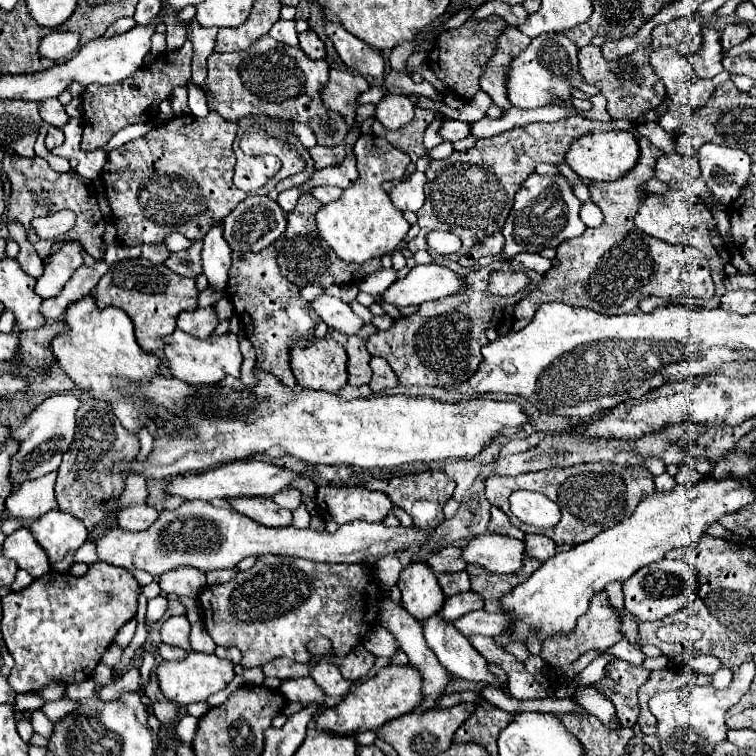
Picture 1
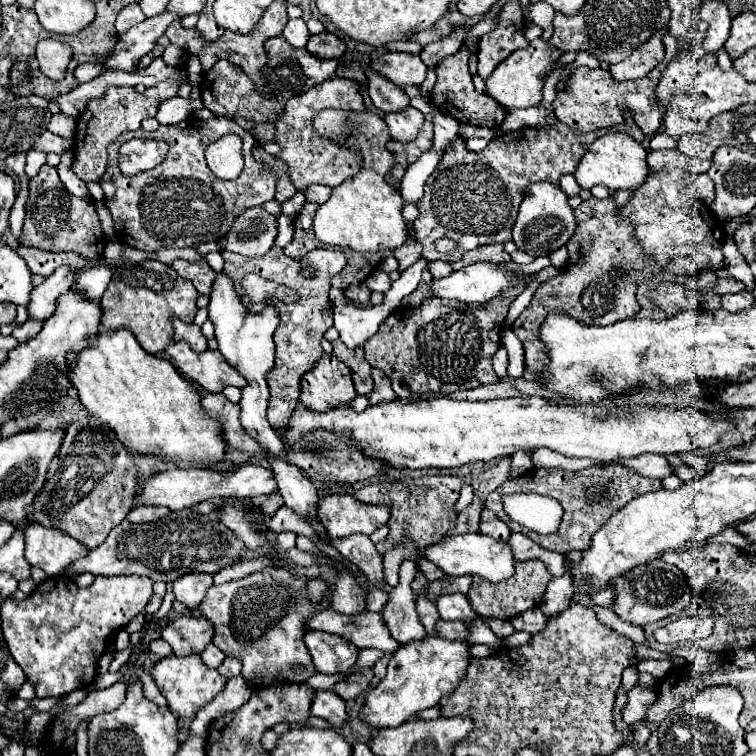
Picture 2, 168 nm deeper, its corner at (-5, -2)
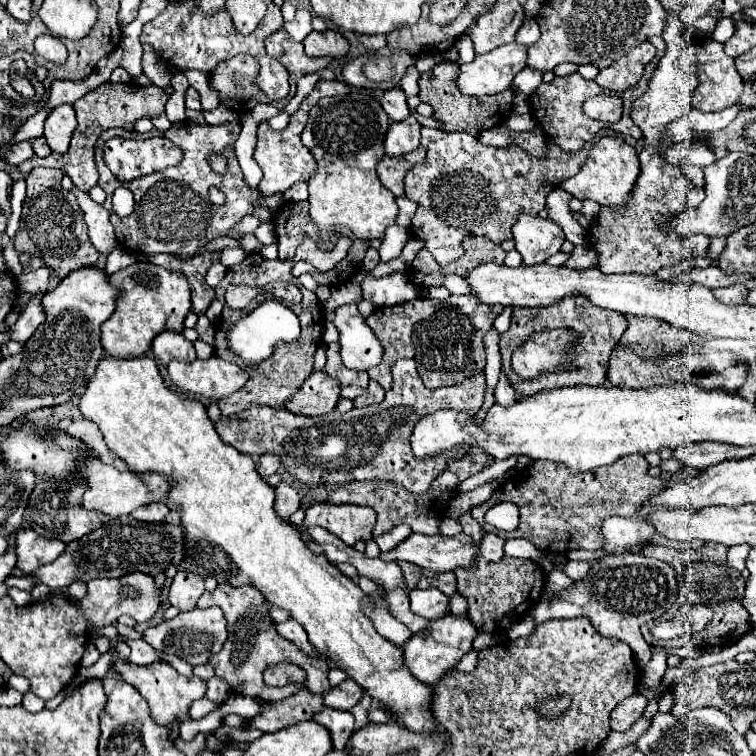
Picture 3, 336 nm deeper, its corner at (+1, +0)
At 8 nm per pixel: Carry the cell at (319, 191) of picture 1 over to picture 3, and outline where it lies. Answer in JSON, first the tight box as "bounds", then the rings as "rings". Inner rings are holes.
{"bounds":[284,182,308,202],"rings":[[[296,182],[290,190],[284,192],[284,198],[286,200],[292,200],[292,202],[308,200],[308,186],[306,186],[306,182]]]}

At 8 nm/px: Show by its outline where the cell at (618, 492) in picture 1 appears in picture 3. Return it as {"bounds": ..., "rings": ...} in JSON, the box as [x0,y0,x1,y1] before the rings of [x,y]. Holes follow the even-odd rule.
{"bounds":[472,454,664,552],"rings":[[[630,454],[618,458],[610,466],[590,470],[584,474],[574,474],[560,466],[558,462],[538,460],[532,468],[512,474],[498,492],[484,504],[472,508],[474,520],[484,526],[486,532],[498,532],[502,538],[526,538],[534,542],[542,552],[568,552],[574,548],[600,550],[602,536],[600,526],[608,516],[630,516],[636,512],[640,502],[648,500],[664,488],[662,478],[652,478],[648,474],[648,462],[642,454]],[[496,502],[514,502],[520,508],[520,524],[514,532],[496,530],[484,518],[490,506]]]}

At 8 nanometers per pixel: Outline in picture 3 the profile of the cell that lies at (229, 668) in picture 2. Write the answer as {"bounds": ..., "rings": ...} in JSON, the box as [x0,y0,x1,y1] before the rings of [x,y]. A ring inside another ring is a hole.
{"bounds":[206,676,232,702],"rings":[[[212,676],[212,678],[208,680],[208,692],[206,692],[206,698],[216,700],[216,702],[226,702],[230,694],[232,694],[230,684],[228,684],[228,682],[224,682],[222,678]]]}

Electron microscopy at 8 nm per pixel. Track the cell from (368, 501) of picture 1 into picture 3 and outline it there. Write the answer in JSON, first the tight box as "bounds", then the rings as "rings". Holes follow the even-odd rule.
{"bounds":[304,502,376,546],"rings":[[[320,502],[306,510],[304,526],[322,526],[336,534],[344,544],[354,546],[358,540],[370,540],[376,514],[370,508],[352,504]]]}

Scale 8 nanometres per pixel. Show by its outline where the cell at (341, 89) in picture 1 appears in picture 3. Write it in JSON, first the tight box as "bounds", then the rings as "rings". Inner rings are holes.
{"bounds":[254,80,350,196],"rings":[[[320,80],[320,82],[316,84],[314,92],[304,98],[304,102],[300,104],[298,112],[294,112],[294,114],[290,116],[290,122],[288,122],[288,126],[286,126],[284,130],[276,132],[276,130],[270,128],[268,122],[258,124],[258,146],[256,146],[254,158],[256,158],[258,166],[260,166],[262,172],[264,172],[264,178],[262,178],[262,182],[258,184],[258,190],[260,190],[262,194],[270,196],[270,194],[274,194],[274,192],[284,192],[284,190],[288,190],[294,182],[312,178],[312,174],[314,174],[314,170],[316,170],[316,162],[314,162],[314,156],[310,154],[310,150],[306,150],[306,146],[304,146],[302,140],[300,140],[302,128],[304,128],[304,124],[306,124],[306,120],[308,120],[308,112],[310,112],[310,108],[312,108],[320,98],[338,96],[338,94],[348,94],[348,92],[350,92],[350,88],[348,88],[344,82],[338,82],[338,80],[332,80],[332,82]]]}

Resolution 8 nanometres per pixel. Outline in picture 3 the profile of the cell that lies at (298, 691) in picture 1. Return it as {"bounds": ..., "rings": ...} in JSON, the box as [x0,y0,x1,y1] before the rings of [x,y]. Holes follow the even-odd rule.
{"bounds":[314,706,354,750],"rings":[[[324,706],[320,712],[314,714],[314,720],[318,724],[322,724],[324,728],[328,728],[328,732],[332,736],[332,742],[334,742],[334,750],[344,750],[346,748],[348,738],[354,730],[354,716],[350,712]]]}

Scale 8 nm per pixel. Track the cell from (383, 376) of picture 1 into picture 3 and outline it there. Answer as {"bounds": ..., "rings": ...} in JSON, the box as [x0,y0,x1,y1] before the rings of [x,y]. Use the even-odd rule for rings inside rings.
{"bounds":[354,380,384,408],"rings":[[[370,380],[366,394],[354,398],[354,406],[356,406],[356,408],[362,408],[362,406],[378,404],[378,402],[382,402],[382,398],[384,398],[384,390],[382,390],[382,386],[378,386],[378,382]]]}

